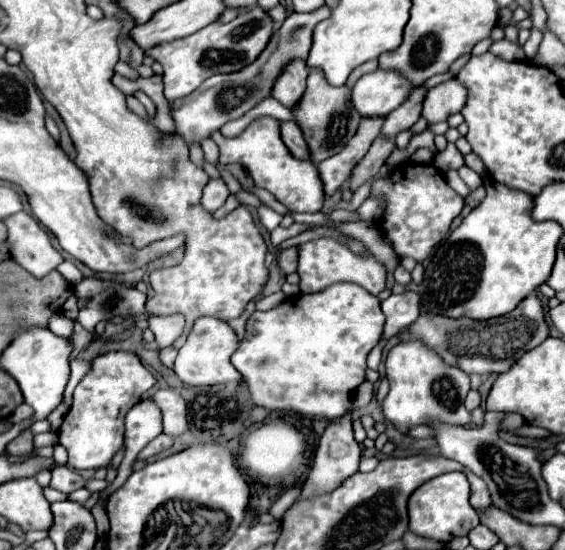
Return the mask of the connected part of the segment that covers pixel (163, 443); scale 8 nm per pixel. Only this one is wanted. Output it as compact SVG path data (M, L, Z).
M161 433L159 437L155 437L141 453L139 453L139 457L137 459L149 459L149 457L153 457L153 455L157 455L157 453L161 453L163 449L169 449L173 445L173 437L171 435L165 435L165 433Z

